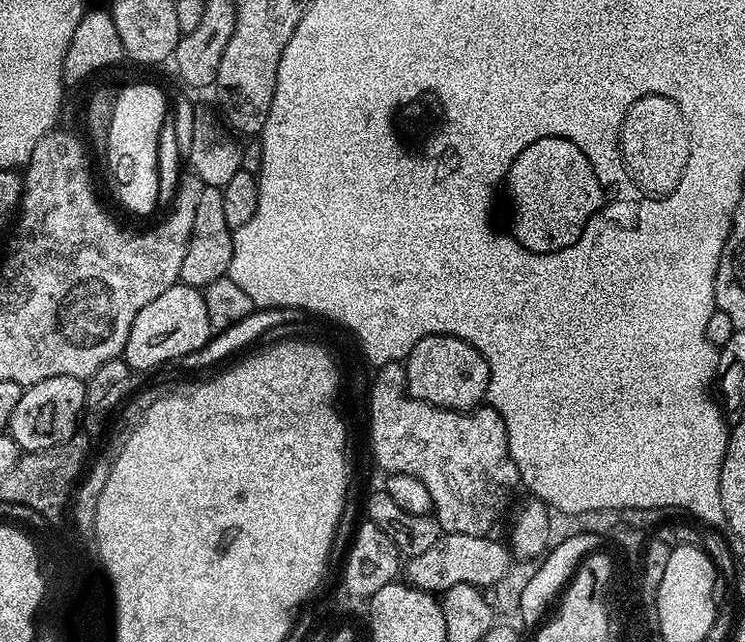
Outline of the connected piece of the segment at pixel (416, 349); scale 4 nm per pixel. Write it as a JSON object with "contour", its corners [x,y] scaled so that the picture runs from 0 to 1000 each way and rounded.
{"contour":[[[573,523],[562,530],[545,556],[542,590],[548,615],[558,623],[585,636],[632,642],[651,628],[658,576],[652,558],[647,558],[636,539],[608,523]]]}

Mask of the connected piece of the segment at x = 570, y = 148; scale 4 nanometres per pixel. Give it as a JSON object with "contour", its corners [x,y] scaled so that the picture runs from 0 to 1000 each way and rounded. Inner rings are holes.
{"contour":[[[742,212],[711,221],[690,246],[682,266],[679,299],[681,293],[682,318],[687,322],[685,366],[713,393],[753,393],[770,383],[813,312],[812,288],[797,271],[792,246],[770,221]]]}

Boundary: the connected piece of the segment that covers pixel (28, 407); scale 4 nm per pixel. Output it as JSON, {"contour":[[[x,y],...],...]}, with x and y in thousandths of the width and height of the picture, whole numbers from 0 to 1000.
{"contour":[[[98,586],[62,589],[62,595],[42,598],[32,606],[30,620],[24,620],[24,632],[19,632],[19,645],[13,645],[8,673],[19,682],[28,706],[67,701],[67,695],[86,692],[103,678],[102,659],[107,654],[107,640],[114,636],[114,593]]]}

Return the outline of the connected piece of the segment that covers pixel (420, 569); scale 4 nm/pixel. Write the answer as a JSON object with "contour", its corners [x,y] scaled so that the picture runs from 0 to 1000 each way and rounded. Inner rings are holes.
{"contour":[[[593,832],[577,857],[552,868],[545,879],[545,903],[556,916],[568,922],[595,925],[604,913],[630,910],[646,919],[655,919],[682,891],[690,877],[690,868],[681,846],[670,847],[655,835],[632,835],[631,832]],[[548,891],[548,897],[546,897]]]}

